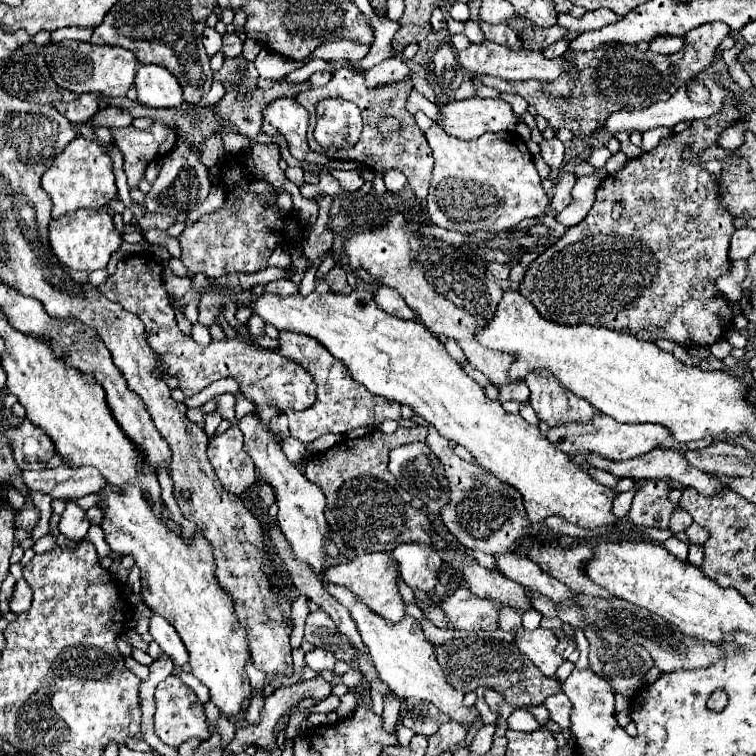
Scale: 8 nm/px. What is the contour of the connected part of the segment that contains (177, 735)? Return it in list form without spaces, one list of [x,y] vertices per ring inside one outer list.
[[[177,676],[165,678],[157,690],[155,690],[155,702],[157,702],[157,712],[155,712],[155,732],[157,736],[169,744],[169,746],[181,746],[187,738],[201,738],[205,740],[209,736],[205,716],[203,716],[203,704],[197,700],[195,692],[185,686]]]

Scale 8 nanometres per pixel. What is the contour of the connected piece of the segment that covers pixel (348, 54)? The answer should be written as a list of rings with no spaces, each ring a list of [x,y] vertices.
[[[337,40],[319,46],[313,52],[313,58],[323,58],[323,60],[361,60],[367,56],[371,44],[359,44],[351,40]]]

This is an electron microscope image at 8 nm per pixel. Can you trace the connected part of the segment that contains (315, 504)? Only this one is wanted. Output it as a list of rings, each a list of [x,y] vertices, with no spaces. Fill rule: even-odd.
[[[255,412],[241,418],[239,428],[245,436],[245,452],[253,458],[253,462],[259,468],[265,482],[271,484],[275,494],[277,494],[277,506],[279,506],[277,522],[279,522],[283,534],[287,536],[287,540],[289,540],[289,544],[295,552],[295,558],[311,564],[315,574],[323,576],[323,572],[327,570],[323,542],[329,536],[327,522],[325,522],[325,516],[323,516],[323,510],[325,510],[323,492],[319,490],[319,486],[309,482],[295,464],[291,464],[285,458],[285,454],[281,452],[281,442],[275,442],[275,434],[269,432],[269,426],[259,424]]]

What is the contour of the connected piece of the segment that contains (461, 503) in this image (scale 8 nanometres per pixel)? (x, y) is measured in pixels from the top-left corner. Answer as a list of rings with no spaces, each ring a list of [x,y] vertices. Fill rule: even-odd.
[[[431,426],[427,444],[433,450],[433,454],[441,458],[447,470],[451,500],[441,510],[441,518],[445,528],[459,540],[459,544],[487,554],[505,554],[505,552],[515,552],[515,542],[519,542],[519,538],[531,538],[531,536],[535,538],[537,532],[531,530],[531,522],[523,508],[523,498],[517,494],[517,490],[489,476],[473,462],[465,462],[459,456],[455,456],[449,442],[443,436],[439,436],[437,430]]]

